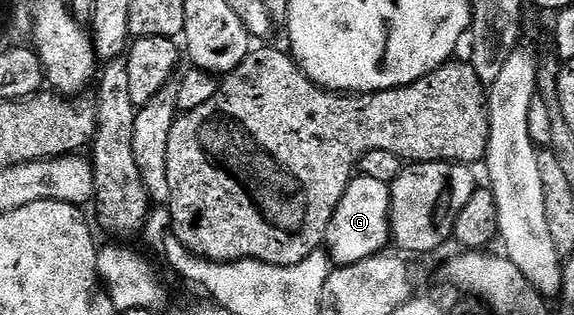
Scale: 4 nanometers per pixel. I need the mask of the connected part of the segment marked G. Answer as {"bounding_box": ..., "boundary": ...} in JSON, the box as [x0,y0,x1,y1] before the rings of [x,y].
{"bounding_box":[325,176,390,266],"boundary":[[[356,176],[337,203],[335,214],[327,227],[325,249],[330,260],[336,266],[352,265],[366,257],[382,254],[386,250],[383,248],[389,245],[390,237],[389,197],[385,186],[377,179]]]}

